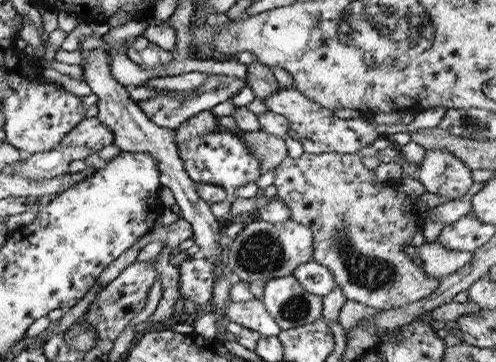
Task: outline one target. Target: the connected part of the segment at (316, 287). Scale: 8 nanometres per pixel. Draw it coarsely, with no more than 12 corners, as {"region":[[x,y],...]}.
{"region":[[311,260],[292,276],[305,292],[323,297],[335,287],[329,268]]}

